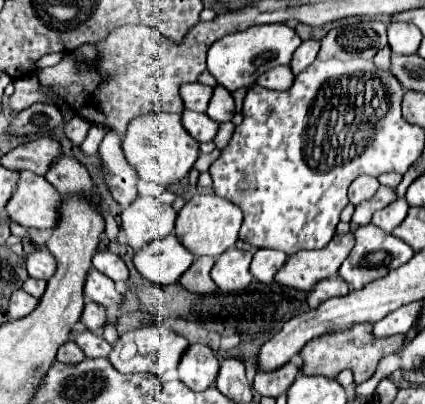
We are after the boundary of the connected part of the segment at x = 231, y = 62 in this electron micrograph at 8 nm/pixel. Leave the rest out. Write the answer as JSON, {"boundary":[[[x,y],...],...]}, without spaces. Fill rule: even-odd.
{"boundary":[[[259,24],[259,26],[249,26],[243,32],[233,32],[211,44],[207,52],[207,70],[215,80],[225,86],[229,92],[241,88],[241,86],[251,86],[255,84],[255,78],[263,72],[267,72],[273,66],[289,64],[293,58],[293,52],[299,48],[301,38],[293,28],[287,24]]]}

